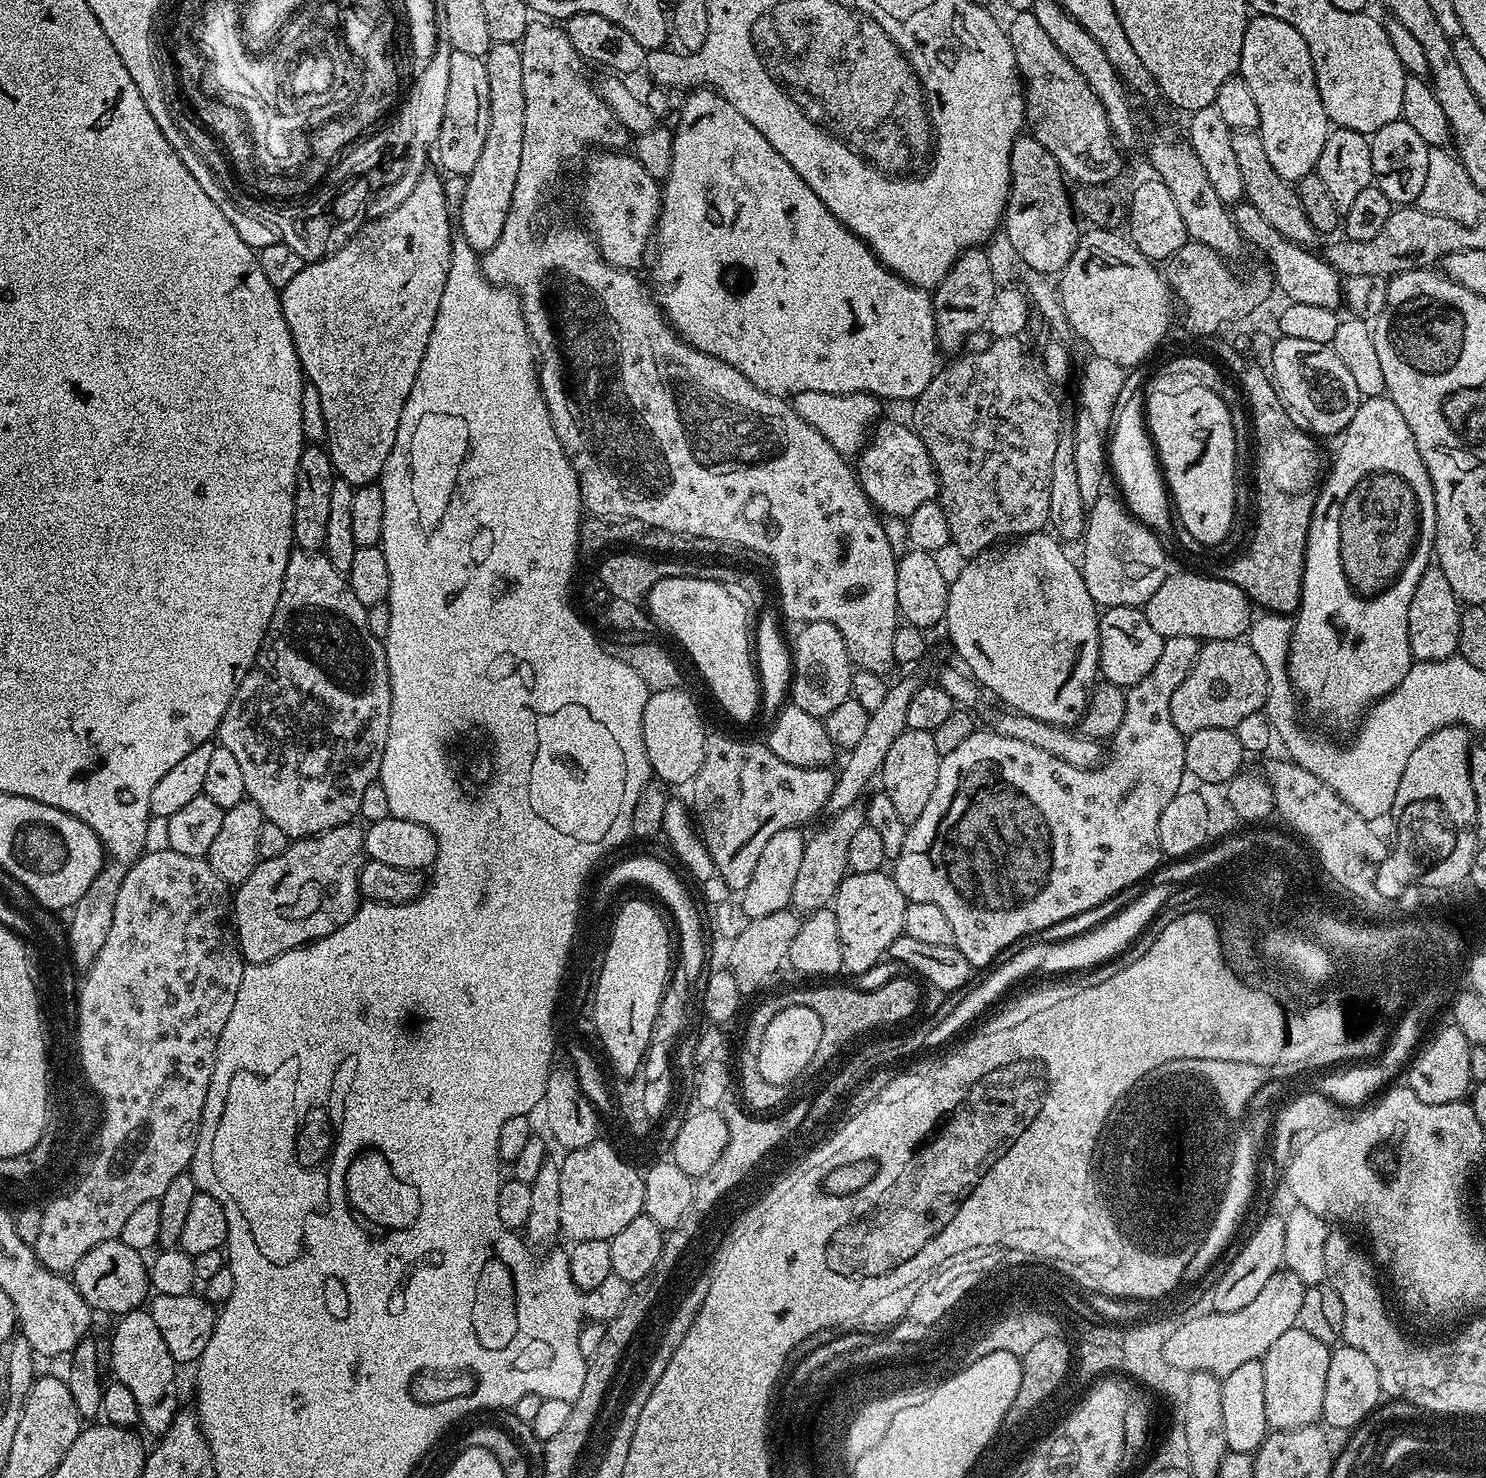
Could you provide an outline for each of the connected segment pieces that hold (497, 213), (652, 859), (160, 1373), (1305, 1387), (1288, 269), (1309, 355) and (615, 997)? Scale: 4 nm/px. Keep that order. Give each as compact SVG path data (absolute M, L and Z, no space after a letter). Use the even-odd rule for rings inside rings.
M493 43L485 56L484 65L487 85L490 86L490 120L486 130L486 143L482 145L482 154L478 154L474 170L470 170L465 179L464 193L458 198L459 235L477 254L489 252L502 238L502 226L506 226L506 218L512 209L514 182L518 182L518 166L522 166L522 130L526 126L526 93L522 91L523 71L519 47L510 43Z
M628 856L625 860L624 857L617 859L616 863L610 868L607 881L603 883L602 894L615 893L619 890L618 888L624 888L627 884L637 884L640 888L649 888L657 896L655 899L663 905L666 912L666 907L668 907L669 913L667 912L667 915L669 917L672 915L676 919L676 928L680 931L678 954L684 958L684 968L688 968L688 976L693 976L695 981L699 981L705 971L704 965L706 965L706 958L700 954L700 951L706 948L706 928L705 925L704 928L700 925L700 912L696 909L696 904L692 901L687 886L680 881L681 873L675 867L673 868L666 861L659 860L656 856Z
M151 1311L128 1312L115 1323L116 1329L112 1332L112 1372L116 1375L113 1376L115 1383L128 1387L134 1402L138 1402L139 1427L144 1427L152 1438L159 1438L171 1430L181 1407L180 1396L176 1393L176 1359L170 1350L166 1350L166 1341L158 1331Z
M1298 1326L1286 1330L1266 1350L1264 1373L1266 1374L1266 1422L1269 1429L1281 1432L1316 1424L1324 1415L1322 1398L1326 1394L1326 1370L1330 1370L1332 1353L1329 1345L1306 1334Z
M1240 202L1235 205L1234 219L1241 237L1252 244L1257 244L1264 251L1268 264L1272 267L1271 275L1275 279L1275 287L1281 292L1284 291L1284 300L1297 304L1303 302L1309 306L1326 306L1336 310L1342 304L1342 277L1329 266L1319 255L1316 256L1305 245L1295 244L1278 234L1258 210L1247 202Z
M1280 336L1273 346L1276 393L1290 422L1313 437L1339 437L1354 418L1361 394L1354 377L1342 366L1331 344L1305 342L1302 338Z
M628 900L615 909L607 939L611 947L608 964L605 964L604 975L596 981L593 1012L600 1012L600 1026L594 1032L600 1038L613 1070L620 1076L636 1076L641 1071L651 1044L655 1016L674 964L674 948L668 945L665 917L661 909L652 904ZM612 956L628 956L628 960L612 960Z

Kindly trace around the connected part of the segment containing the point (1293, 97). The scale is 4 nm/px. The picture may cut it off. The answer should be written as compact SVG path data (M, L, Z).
M1253 15L1242 38L1242 58L1238 75L1244 79L1246 86L1250 86L1250 95L1258 105L1260 119L1258 131L1262 138L1262 146L1266 146L1270 166L1274 166L1280 177L1289 182L1298 182L1303 176L1313 175L1316 171L1318 154L1322 154L1322 146L1326 146L1330 121L1322 106L1322 98L1318 94L1316 75L1310 50L1306 46L1306 38L1302 38L1302 34L1298 34L1298 30L1290 26L1290 22L1282 22L1282 18Z

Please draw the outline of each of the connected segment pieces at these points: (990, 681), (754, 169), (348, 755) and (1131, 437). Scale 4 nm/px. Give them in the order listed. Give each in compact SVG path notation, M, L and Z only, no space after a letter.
M1041 530L1031 532L1025 536L1017 536L1011 542L1001 542L985 552L980 552L967 561L968 564L955 577L951 577L948 585L948 605L943 623L948 624L948 636L956 647L956 652L965 660L967 671L981 689L993 692L1000 696L1001 705L1007 706L1011 711L1021 712L1030 718L1038 718L1047 724L1055 726L1072 726L1079 721L1085 710L1088 709L1088 698L1092 695L1092 689L1098 683L1100 671L1100 659L1098 658L1098 626L1100 618L1098 605L1090 598L1090 590L1086 590L1084 574L1079 563L1076 564L1064 553L1065 545L1051 531Z
M700 86L689 91L685 98L685 105L678 113L676 126L674 125L673 158L669 166L669 174L662 181L662 195L660 197L660 219L658 221L658 240L660 245L656 252L660 257L652 264L652 284L650 280L650 295L657 308L663 312L673 330L676 331L690 346L694 346L700 352L705 352L716 360L726 362L734 366L758 390L768 392L772 396L791 398L803 392L825 392L826 394L854 394L865 392L887 400L915 401L916 397L926 390L933 376L938 371L936 364L936 323L934 322L934 310L932 309L932 297L923 288L916 288L902 277L894 275L880 263L868 246L860 241L856 235L798 178L794 166L726 102L726 98L719 92Z
M296 548L286 562L282 594L278 598L278 606L274 606L274 614L270 618L270 626L266 630L264 640L260 643L256 663L238 686L220 723L219 747L230 750L230 754L234 754L234 759L242 769L242 782L246 782L245 797L253 800L258 810L262 810L264 819L274 822L274 826L280 827L289 838L315 836L321 832L328 832L331 828L353 823L360 814L362 793L366 786L377 783L380 774L382 754L386 750L386 738L390 730L391 705L390 670L382 641L370 634L368 609L362 602L358 602L358 598L354 598L354 590L349 586L345 573L334 570L327 556L320 552L307 552Z
M1142 392L1135 394L1126 404L1122 416L1119 417L1120 424L1116 425L1114 443L1108 446L1109 453L1114 455L1109 467L1120 484L1120 496L1128 511L1157 535L1161 535L1164 528L1168 528L1167 508L1164 508L1164 504L1168 503L1170 494L1159 466L1151 433L1147 428L1145 404Z

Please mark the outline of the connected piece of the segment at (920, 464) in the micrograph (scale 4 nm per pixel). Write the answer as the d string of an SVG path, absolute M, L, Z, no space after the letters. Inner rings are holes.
M887 418L881 419L859 453L854 471L872 507L886 512L884 514L890 518L907 518L918 510L918 506L936 500L940 494L940 483L930 454L907 423L895 424Z

